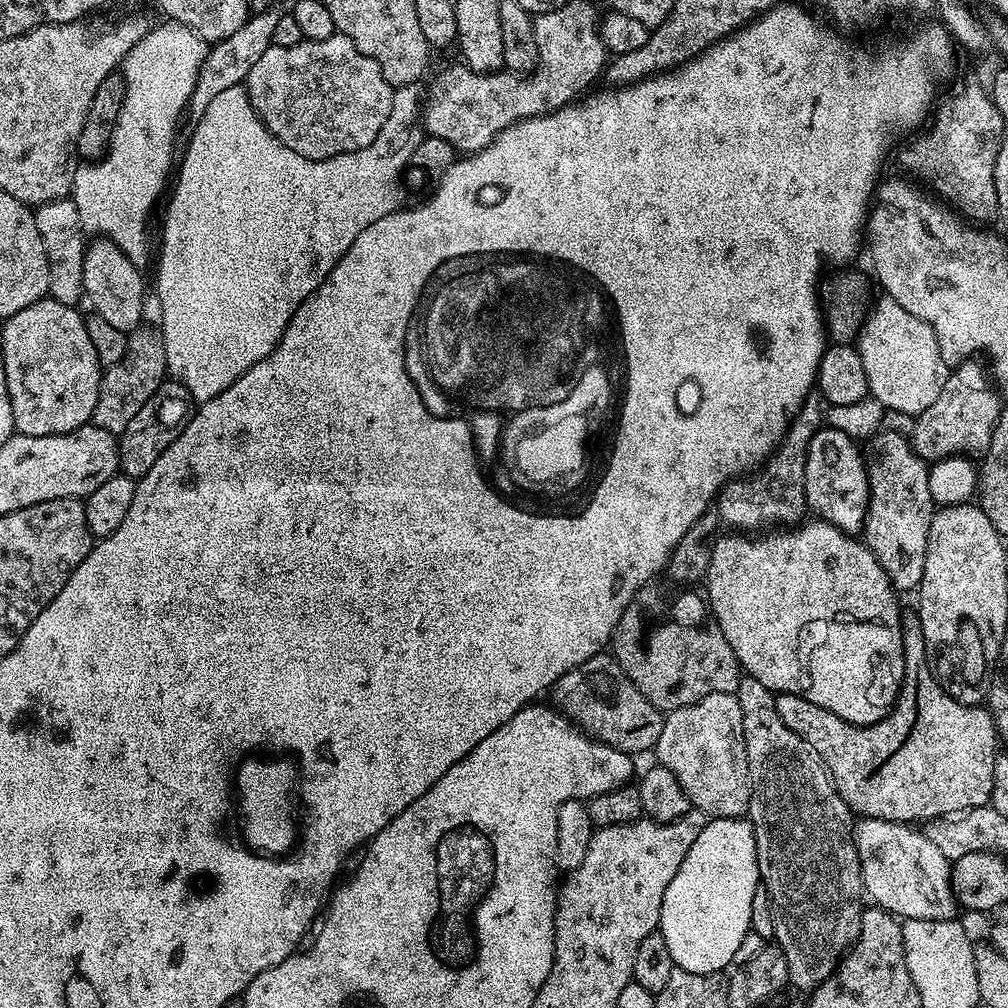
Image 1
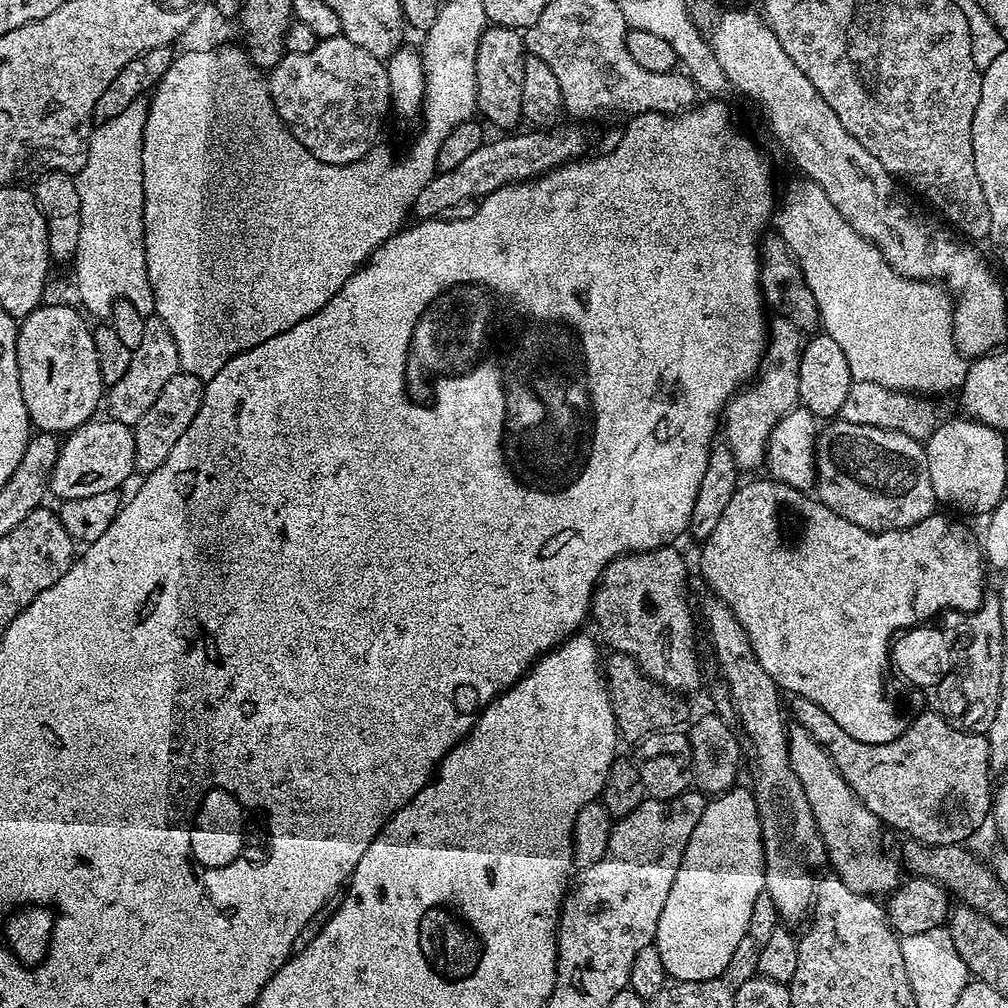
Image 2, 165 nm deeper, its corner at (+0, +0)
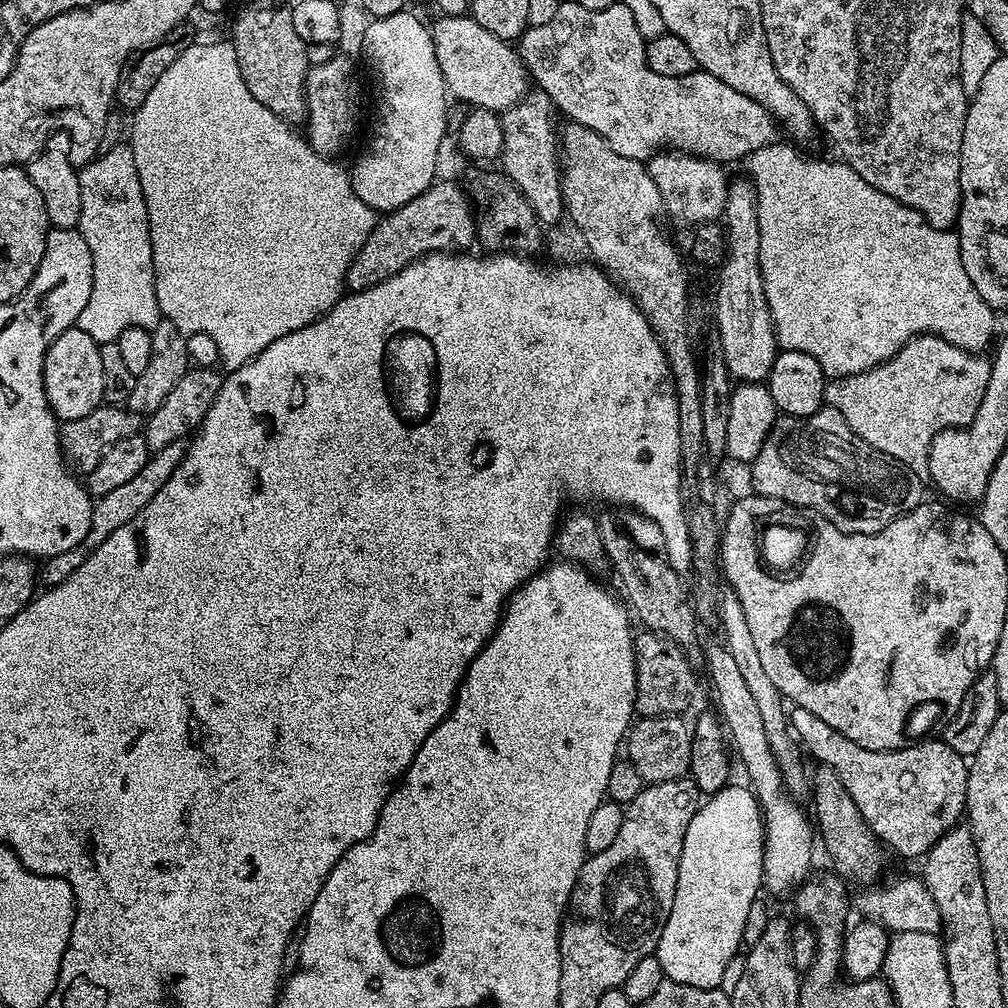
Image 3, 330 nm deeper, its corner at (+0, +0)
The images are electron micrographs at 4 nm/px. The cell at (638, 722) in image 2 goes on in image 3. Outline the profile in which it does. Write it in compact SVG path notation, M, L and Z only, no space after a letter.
M640 630L634 636L636 653L636 702L634 712L637 717L679 716L687 713L692 691L696 688L696 676L692 664L677 641L669 640L659 632Z

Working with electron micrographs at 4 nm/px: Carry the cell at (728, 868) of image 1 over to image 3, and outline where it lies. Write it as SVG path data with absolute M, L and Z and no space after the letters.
M735 782L729 783L721 790L711 793L697 807L694 818L686 830L686 838L682 842L682 858L678 866L678 882L676 883L676 893L674 894L674 906L664 917L664 929L660 935L659 942L656 943L656 951L654 953L660 959L660 965L667 979L674 982L682 982L686 986L698 986L699 988L720 987L722 974L725 973L726 966L729 965L732 958L738 955L741 951L740 948L744 944L742 930L746 930L746 914L750 914L750 906L757 903L759 896L756 895L762 892L764 840L764 819L761 817L761 808L751 787L744 786L744 788L739 788Z

